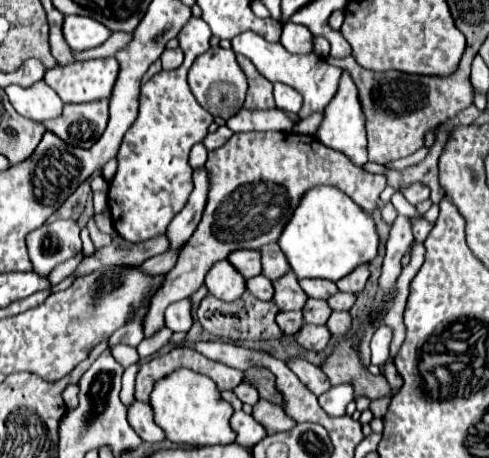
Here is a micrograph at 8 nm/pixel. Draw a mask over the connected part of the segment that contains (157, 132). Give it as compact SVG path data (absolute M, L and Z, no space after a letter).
M192 17L188 21L186 29L182 29L182 33L178 35L180 47L184 51L184 63L174 71L156 73L148 83L142 85L140 113L124 135L124 141L118 151L118 171L116 171L116 175L110 183L110 191L108 191L108 205L112 211L114 229L130 243L140 243L140 241L154 237L156 227L168 227L170 221L174 219L174 213L178 213L178 209L182 209L182 205L186 205L186 197L192 193L194 185L192 185L192 167L188 163L188 155L190 155L190 149L208 135L208 127L212 125L214 117L196 101L196 97L192 95L192 91L188 87L186 75L188 75L194 59L200 53L206 53L210 49L210 37L212 37L210 27L202 19Z

